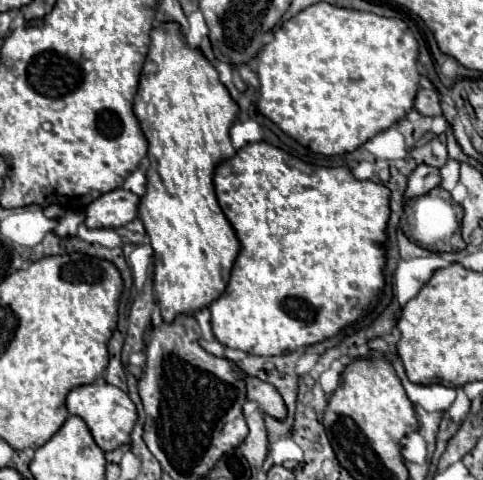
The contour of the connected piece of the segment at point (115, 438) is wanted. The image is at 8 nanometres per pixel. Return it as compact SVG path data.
M104 379L96 380L91 385L75 387L67 395L67 409L69 409L71 415L77 415L87 423L95 443L103 451L111 451L119 445L129 443L129 433L131 433L131 429L137 421L137 411L135 411L133 401L129 399L129 395L125 391L121 391L119 387L105 383Z

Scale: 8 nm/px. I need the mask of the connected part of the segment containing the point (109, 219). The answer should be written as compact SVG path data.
M113 189L103 197L95 199L85 211L85 227L87 229L103 229L103 227L123 227L137 217L139 197L125 189Z

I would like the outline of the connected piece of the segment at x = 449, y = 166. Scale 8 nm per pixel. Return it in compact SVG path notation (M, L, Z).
M449 159L439 171L441 171L441 187L445 191L451 191L459 181L459 161Z

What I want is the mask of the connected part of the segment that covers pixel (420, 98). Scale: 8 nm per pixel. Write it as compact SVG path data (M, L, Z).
M419 89L417 97L415 97L415 109L421 115L427 115L427 117L441 115L441 105L439 105L437 91L433 91L433 89Z

